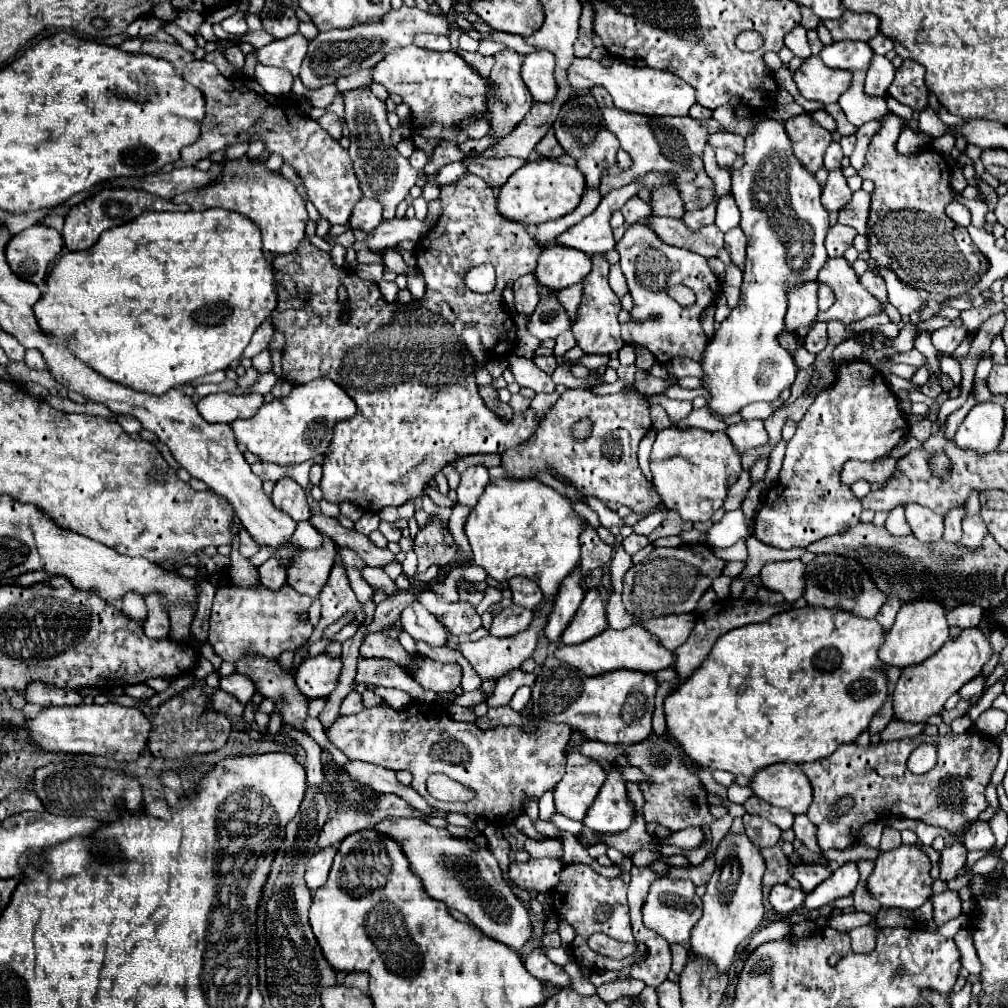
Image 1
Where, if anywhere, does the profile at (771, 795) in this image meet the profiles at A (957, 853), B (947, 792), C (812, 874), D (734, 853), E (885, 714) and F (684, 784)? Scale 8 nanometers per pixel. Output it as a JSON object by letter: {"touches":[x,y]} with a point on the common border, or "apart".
{"A":"apart","B":{"touches":[811,787]},"C":"apart","D":"apart","E":"apart","F":"apart"}

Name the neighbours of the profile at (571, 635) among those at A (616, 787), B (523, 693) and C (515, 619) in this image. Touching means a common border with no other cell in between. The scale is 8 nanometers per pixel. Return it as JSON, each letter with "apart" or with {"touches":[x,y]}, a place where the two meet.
{"A":"apart","B":"apart","C":"apart"}

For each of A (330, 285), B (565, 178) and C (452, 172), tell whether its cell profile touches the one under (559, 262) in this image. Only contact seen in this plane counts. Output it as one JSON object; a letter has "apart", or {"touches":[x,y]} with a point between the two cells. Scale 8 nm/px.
{"A":{"touches":[537,260]},"B":"apart","C":"apart"}

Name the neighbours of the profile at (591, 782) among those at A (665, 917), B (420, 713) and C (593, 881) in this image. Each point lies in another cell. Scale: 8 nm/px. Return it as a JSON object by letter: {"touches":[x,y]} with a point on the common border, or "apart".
{"A":"apart","B":{"touches":[564,771]},"C":"apart"}

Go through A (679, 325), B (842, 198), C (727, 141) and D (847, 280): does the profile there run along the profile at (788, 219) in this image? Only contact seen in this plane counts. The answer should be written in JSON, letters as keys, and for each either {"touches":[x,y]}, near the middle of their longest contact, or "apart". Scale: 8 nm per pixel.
{"A":{"touches":[705,350]},"B":{"touches":[821,202]},"C":{"touches":[744,146]},"D":{"touches":[821,269]}}

